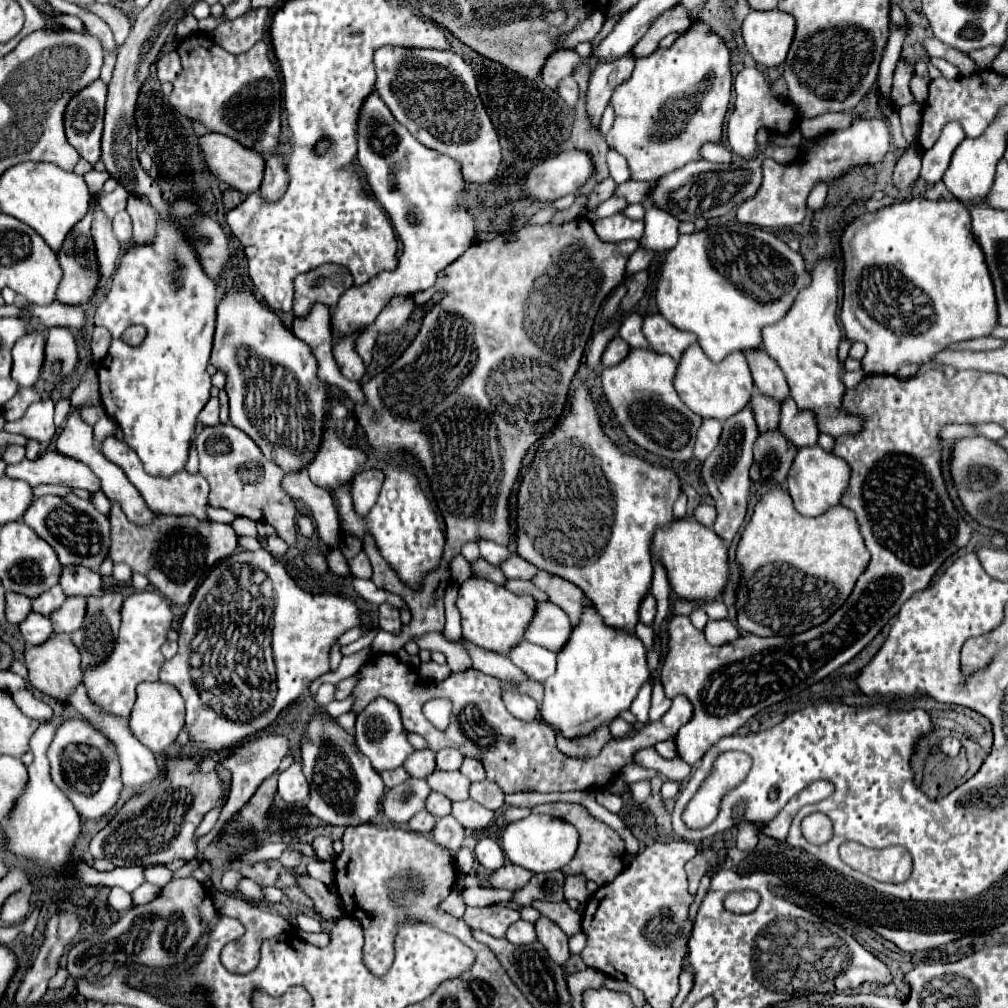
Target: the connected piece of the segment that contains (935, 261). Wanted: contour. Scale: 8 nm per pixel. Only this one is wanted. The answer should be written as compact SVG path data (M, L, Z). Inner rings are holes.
M914 198L878 212L865 212L845 227L840 248L844 263L840 320L846 338L868 344L868 352L862 360L866 374L896 374L906 362L930 364L948 344L988 336L996 328L998 308L994 286L982 248L972 234L970 214L962 202Z

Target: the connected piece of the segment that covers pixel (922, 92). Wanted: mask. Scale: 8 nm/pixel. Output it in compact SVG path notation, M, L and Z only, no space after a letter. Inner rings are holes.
M916 72L912 74L912 80L910 80L910 88L912 88L912 94L914 94L914 98L916 98L916 102L918 102L920 106L926 102L928 84L930 84L930 80L926 80L926 78L918 76Z

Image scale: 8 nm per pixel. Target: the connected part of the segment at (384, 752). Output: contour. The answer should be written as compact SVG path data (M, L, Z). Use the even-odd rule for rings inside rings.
M376 698L374 702L370 702L356 718L356 730L354 730L354 740L356 740L356 748L370 758L372 766L376 772L382 774L382 770L396 770L400 768L406 758L414 752L412 744L408 742L408 732L402 726L400 720L400 710L398 706L394 706L394 702L386 700L386 698Z

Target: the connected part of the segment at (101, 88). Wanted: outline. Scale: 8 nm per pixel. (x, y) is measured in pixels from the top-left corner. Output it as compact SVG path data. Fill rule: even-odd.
M100 78L70 98L64 114L64 130L70 146L90 164L100 160L100 136L106 104L106 82Z

